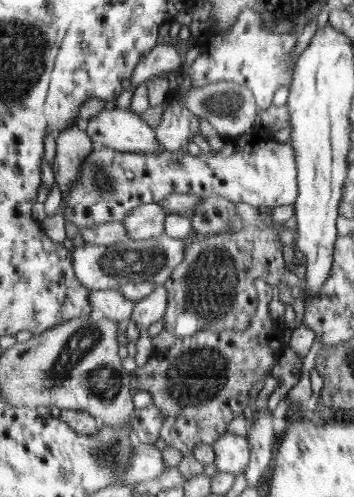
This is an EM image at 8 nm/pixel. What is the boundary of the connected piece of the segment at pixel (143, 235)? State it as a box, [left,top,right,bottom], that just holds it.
[121,203,168,240]

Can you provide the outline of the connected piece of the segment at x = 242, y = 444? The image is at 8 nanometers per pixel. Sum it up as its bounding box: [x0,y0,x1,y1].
[212,433,249,476]

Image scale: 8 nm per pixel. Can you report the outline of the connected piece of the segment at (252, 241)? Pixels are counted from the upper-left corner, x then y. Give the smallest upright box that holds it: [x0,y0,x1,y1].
[162,227,300,337]

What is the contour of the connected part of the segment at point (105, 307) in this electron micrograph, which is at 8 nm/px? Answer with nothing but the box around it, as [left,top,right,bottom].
[89,289,134,322]

